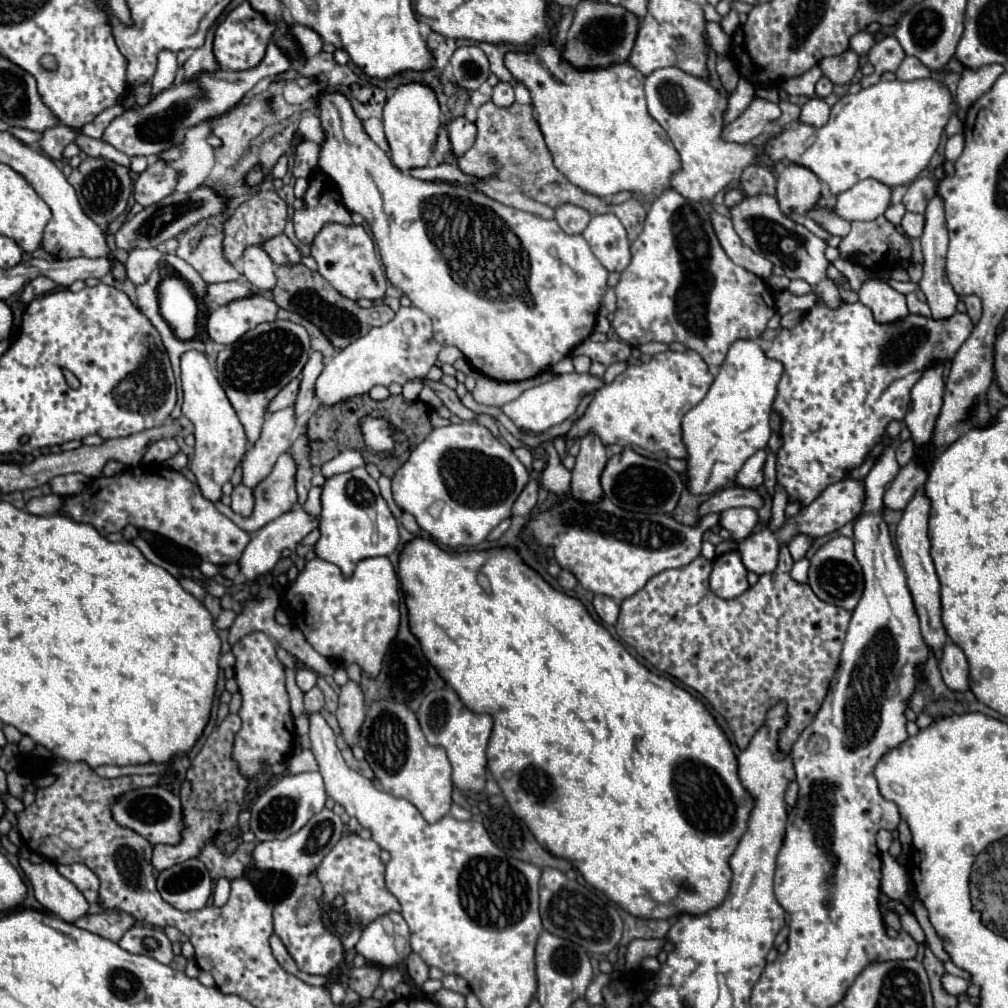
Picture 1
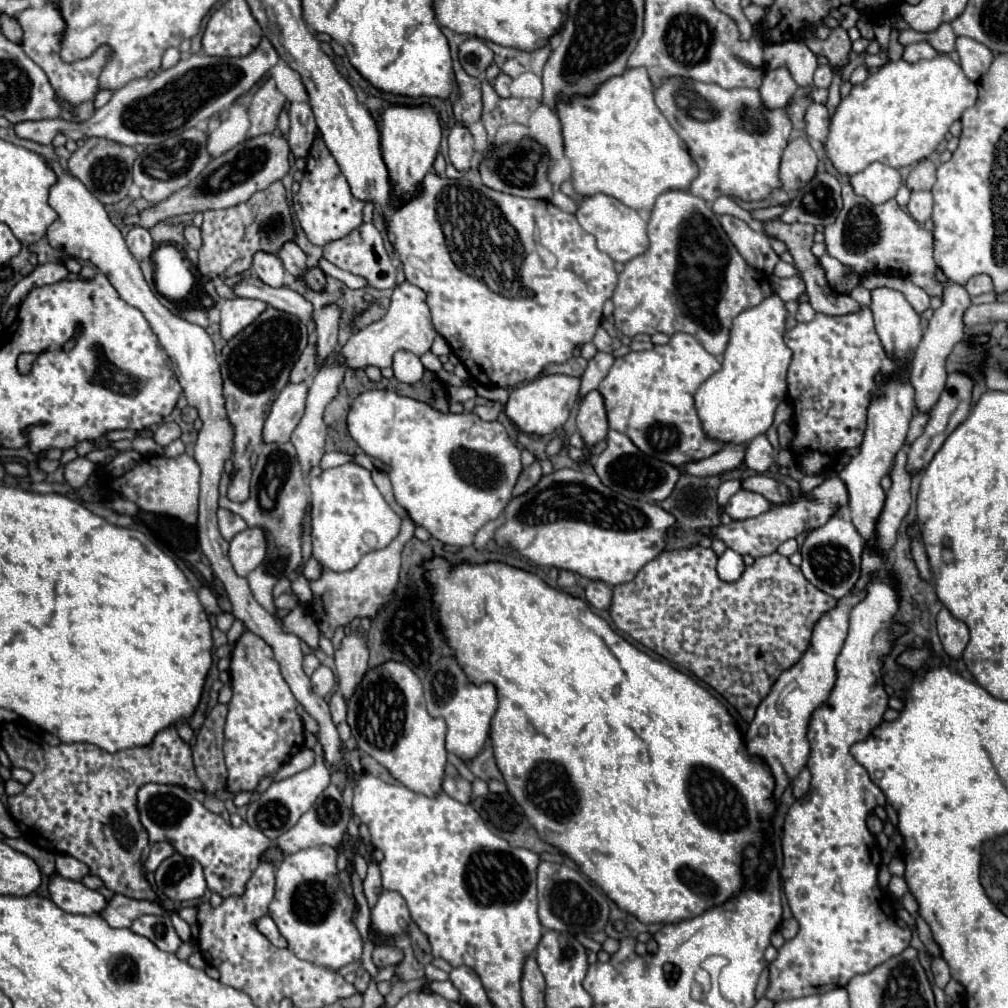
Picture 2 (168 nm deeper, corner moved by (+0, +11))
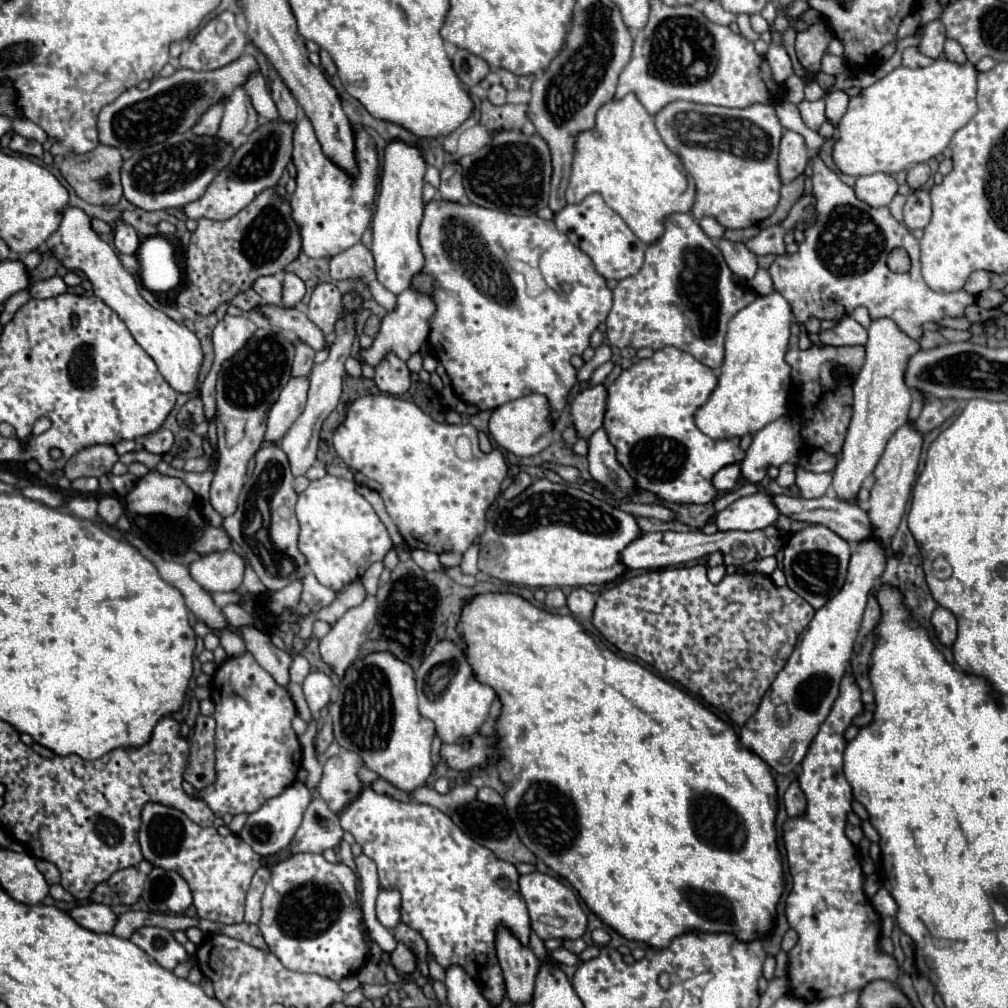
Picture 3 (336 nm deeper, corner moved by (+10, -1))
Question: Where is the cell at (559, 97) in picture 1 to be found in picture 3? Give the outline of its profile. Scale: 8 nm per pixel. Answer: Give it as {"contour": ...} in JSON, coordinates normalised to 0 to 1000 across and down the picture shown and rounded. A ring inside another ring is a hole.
{"contour":[[[626,91],[616,99],[606,99],[592,109],[590,127],[574,131],[570,139],[570,155],[566,163],[566,177],[563,185],[563,200],[574,202],[584,192],[596,192],[604,206],[608,206],[620,222],[630,230],[634,238],[646,242],[658,230],[656,218],[668,210],[684,210],[688,204],[688,194],[678,194],[682,190],[682,175],[672,153],[668,153],[656,139],[648,115],[640,111],[638,103]]]}

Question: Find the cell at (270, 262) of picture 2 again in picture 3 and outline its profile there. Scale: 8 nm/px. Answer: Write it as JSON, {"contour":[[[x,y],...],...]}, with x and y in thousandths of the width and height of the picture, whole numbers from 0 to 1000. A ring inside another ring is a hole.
{"contour":[[[259,274],[251,280],[251,288],[259,294],[261,302],[279,302],[279,278],[275,274]]]}

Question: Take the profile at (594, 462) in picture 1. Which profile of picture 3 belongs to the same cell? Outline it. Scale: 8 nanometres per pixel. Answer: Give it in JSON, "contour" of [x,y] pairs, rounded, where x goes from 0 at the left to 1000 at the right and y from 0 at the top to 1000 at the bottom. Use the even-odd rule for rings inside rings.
{"contour":[[[590,383],[576,387],[566,399],[566,413],[574,435],[582,437],[590,427],[598,423],[600,395],[602,395],[600,383]]]}

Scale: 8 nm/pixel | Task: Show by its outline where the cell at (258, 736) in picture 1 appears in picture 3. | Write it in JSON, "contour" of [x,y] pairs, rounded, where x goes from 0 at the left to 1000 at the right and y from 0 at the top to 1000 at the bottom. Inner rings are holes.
{"contour":[[[243,647],[241,651],[235,651],[235,653],[225,653],[225,655],[215,663],[215,667],[213,667],[213,671],[211,671],[211,675],[209,675],[209,694],[213,696],[213,708],[211,708],[211,712],[215,714],[215,728],[213,728],[213,752],[215,752],[215,756],[213,756],[213,766],[215,766],[215,774],[213,774],[207,782],[199,784],[199,786],[197,786],[197,792],[207,798],[207,802],[211,804],[213,810],[221,810],[221,808],[231,808],[231,810],[233,810],[233,808],[239,808],[239,806],[249,808],[249,806],[253,806],[263,794],[267,794],[267,792],[279,788],[279,786],[291,776],[293,766],[299,762],[299,738],[297,738],[297,734],[295,734],[295,728],[293,728],[291,722],[289,722],[289,714],[291,714],[291,710],[295,708],[295,706],[293,706],[293,698],[291,698],[289,690],[285,688],[285,685],[279,683],[279,681],[251,655],[251,651],[249,651],[247,647]]]}

